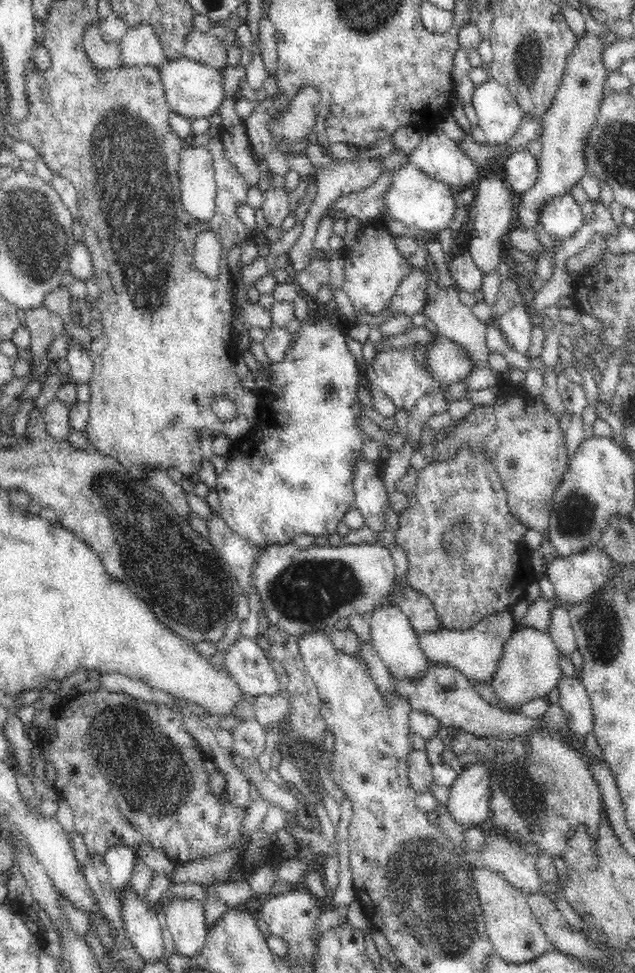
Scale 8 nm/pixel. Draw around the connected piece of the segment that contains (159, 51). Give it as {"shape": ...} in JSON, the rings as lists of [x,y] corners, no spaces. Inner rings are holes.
{"shape":[[[145,21],[128,27],[120,46],[124,67],[149,65],[159,68],[167,62],[155,28]]]}

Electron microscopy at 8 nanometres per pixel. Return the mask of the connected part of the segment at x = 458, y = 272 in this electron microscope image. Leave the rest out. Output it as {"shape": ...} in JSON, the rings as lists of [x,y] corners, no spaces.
{"shape":[[[469,247],[464,248],[464,252],[460,254],[453,253],[448,259],[448,264],[453,284],[460,290],[473,294],[481,289],[485,274],[476,266]]]}

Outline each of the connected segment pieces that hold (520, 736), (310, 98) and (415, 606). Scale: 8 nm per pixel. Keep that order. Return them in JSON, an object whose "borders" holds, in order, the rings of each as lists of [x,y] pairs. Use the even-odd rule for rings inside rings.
{"borders":[[[[436,663],[429,665],[426,669],[421,678],[413,680],[398,681],[390,675],[392,681],[396,683],[393,692],[396,692],[400,699],[410,702],[410,707],[414,710],[436,717],[442,727],[456,727],[476,736],[494,736],[500,740],[522,741],[528,738],[528,732],[547,724],[549,730],[567,732],[584,749],[583,740],[570,732],[559,702],[551,704],[541,719],[532,719],[524,713],[517,713],[512,710],[504,712],[500,707],[492,706],[480,697],[480,693],[474,689],[468,679],[451,666]]],[[[302,87],[291,100],[290,106],[277,114],[275,121],[269,124],[271,132],[288,140],[302,140],[314,126],[314,111],[318,104],[318,93],[312,87]]],[[[398,582],[392,584],[392,590],[388,592],[388,597],[380,606],[396,606],[412,625],[412,629],[418,634],[434,632],[442,628],[436,609],[432,601],[424,594],[416,592],[410,585],[400,586]]]]}

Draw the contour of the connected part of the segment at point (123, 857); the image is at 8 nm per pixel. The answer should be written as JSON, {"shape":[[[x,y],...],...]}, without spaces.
{"shape":[[[120,845],[110,847],[103,859],[109,874],[109,886],[116,892],[124,891],[130,884],[138,856],[132,849]]]}

